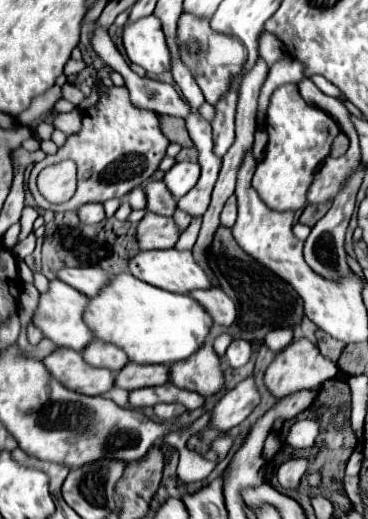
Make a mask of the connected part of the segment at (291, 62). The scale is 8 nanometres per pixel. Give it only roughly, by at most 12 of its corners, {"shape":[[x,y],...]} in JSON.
{"shape":[[283,57],[269,67],[261,87],[259,111],[265,119],[271,93],[303,79],[303,65]]}

